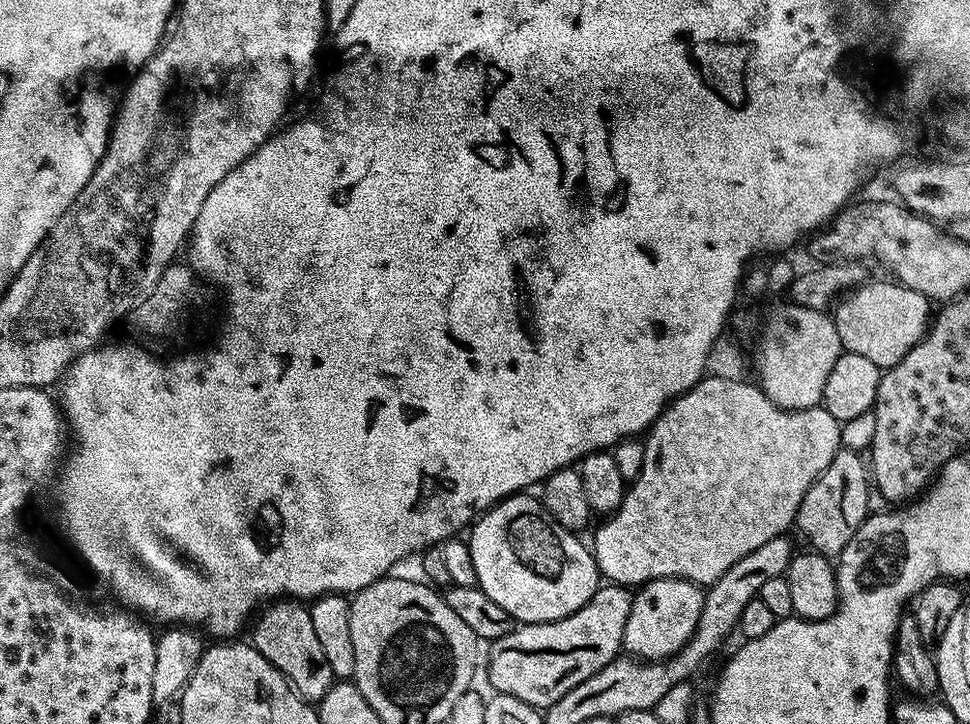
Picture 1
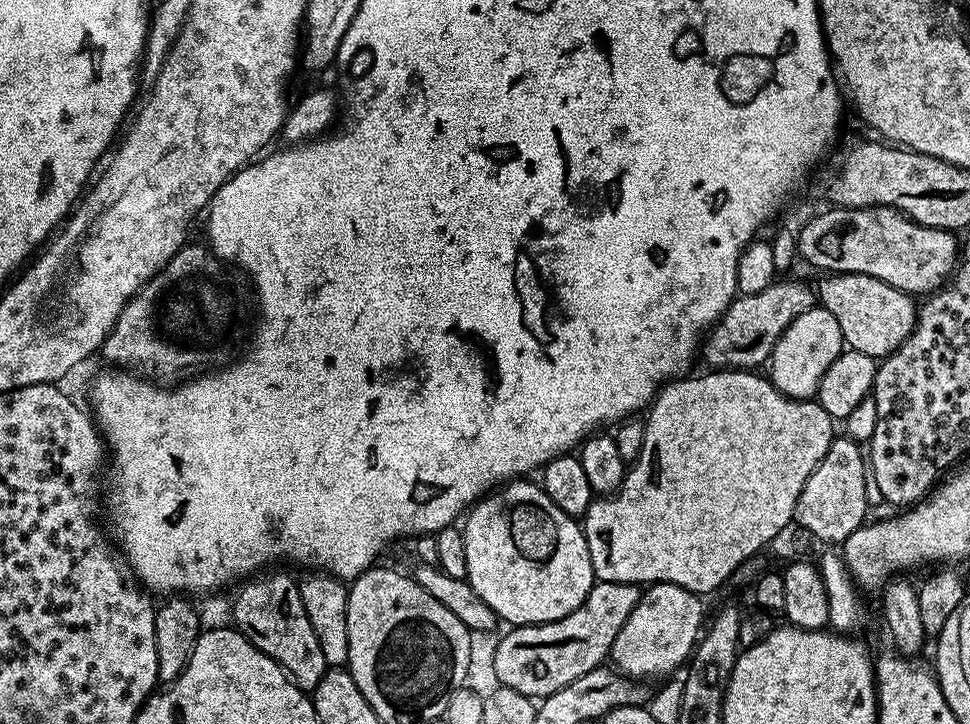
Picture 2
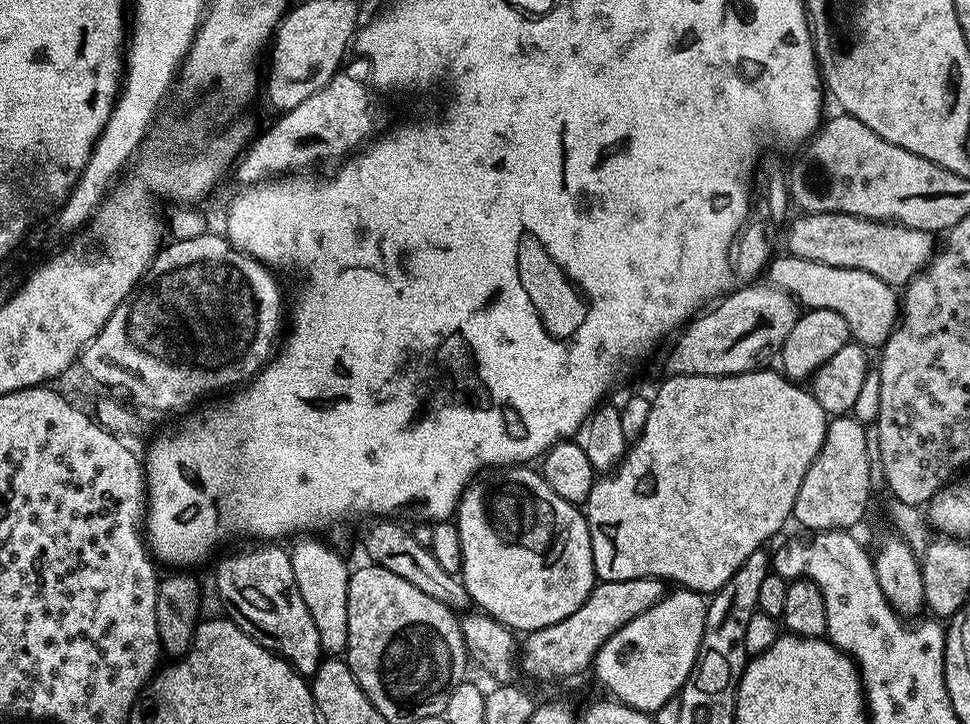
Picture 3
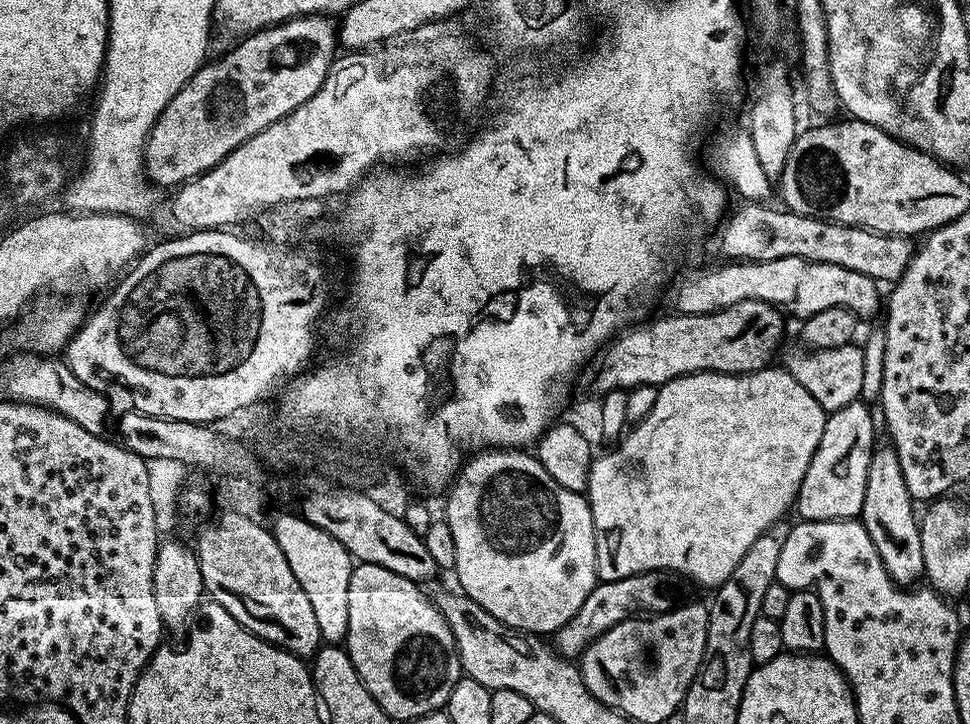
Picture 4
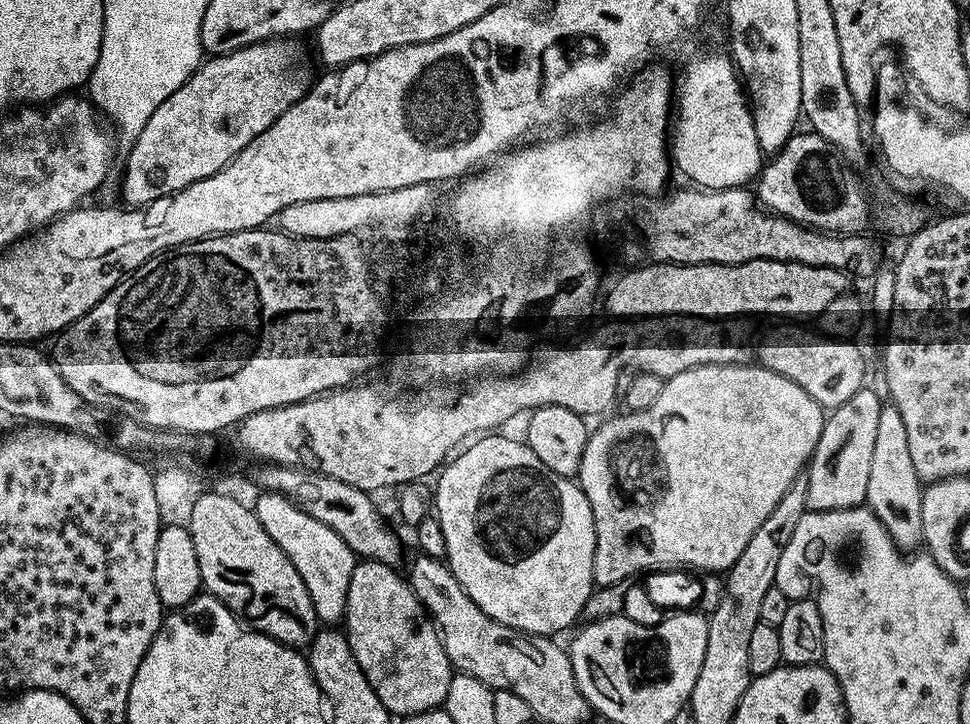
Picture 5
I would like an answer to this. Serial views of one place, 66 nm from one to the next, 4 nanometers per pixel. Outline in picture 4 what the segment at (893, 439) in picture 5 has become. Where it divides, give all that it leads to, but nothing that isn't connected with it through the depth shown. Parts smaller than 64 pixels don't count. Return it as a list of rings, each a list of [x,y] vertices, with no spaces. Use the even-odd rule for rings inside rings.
[[[891,443],[882,444],[872,449],[870,474],[866,478],[866,498],[858,519],[870,534],[874,548],[878,550],[878,558],[882,558],[882,566],[886,566],[892,581],[901,586],[912,586],[919,581],[916,579],[924,576],[917,505],[910,490],[906,490],[906,478],[902,478],[902,466],[898,466],[898,454]]]

